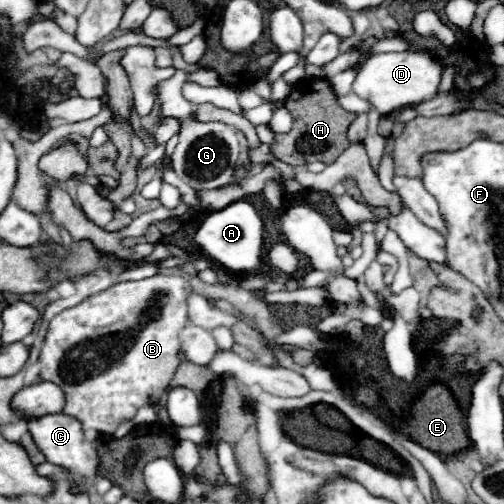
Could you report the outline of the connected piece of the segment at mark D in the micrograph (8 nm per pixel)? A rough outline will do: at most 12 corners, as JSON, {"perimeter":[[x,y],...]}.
{"perimeter":[[427,53],[371,55],[353,91],[381,115],[439,95]]}

